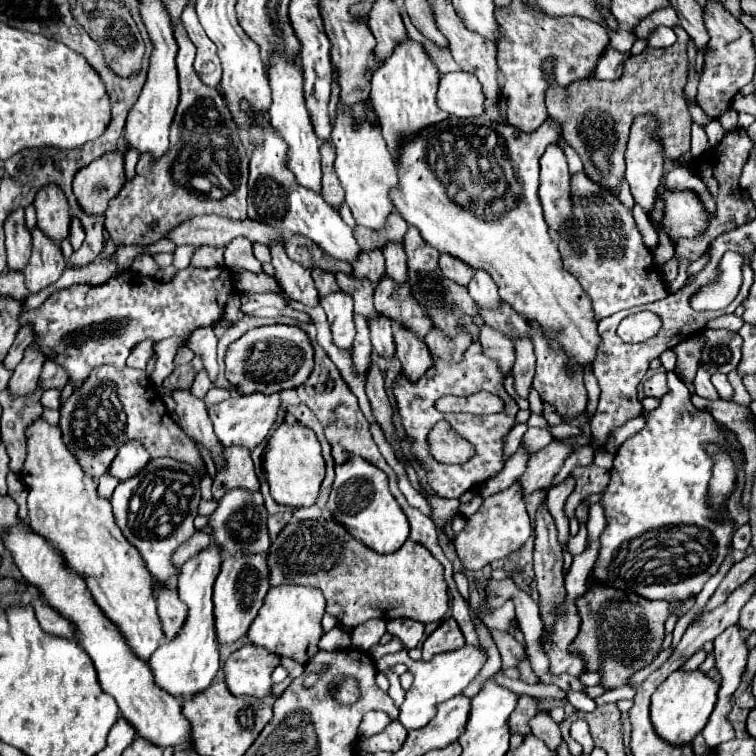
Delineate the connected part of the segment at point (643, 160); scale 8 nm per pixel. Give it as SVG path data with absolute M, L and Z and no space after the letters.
M638 116L632 124L626 150L626 180L634 202L642 206L644 212L654 204L664 166L660 142L652 136L654 128L656 122L650 116Z

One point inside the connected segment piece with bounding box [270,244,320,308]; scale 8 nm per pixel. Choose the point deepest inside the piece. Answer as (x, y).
(296, 281)

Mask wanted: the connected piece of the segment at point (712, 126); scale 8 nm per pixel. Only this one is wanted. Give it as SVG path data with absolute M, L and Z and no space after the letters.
M714 119L710 123L708 123L704 127L704 130L707 134L711 146L716 146L716 144L718 144L718 142L720 142L726 134L726 131L721 126L718 119Z

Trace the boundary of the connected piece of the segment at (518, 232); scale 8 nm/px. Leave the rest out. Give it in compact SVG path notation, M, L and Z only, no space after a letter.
M548 116L534 132L522 132L512 125L499 125L496 131L506 142L508 160L522 184L518 206L504 212L498 220L482 220L454 200L458 188L452 186L452 174L444 174L450 170L452 148L452 138L448 140L446 136L456 136L450 122L430 126L402 146L398 170L400 186L392 192L392 200L402 218L416 226L430 246L442 254L456 256L472 268L488 272L504 302L512 304L526 322L536 322L542 330L548 330L546 334L552 340L566 346L568 374L572 374L576 366L584 370L586 366L592 366L592 360L596 360L596 348L600 348L592 304L576 278L562 268L558 246L548 234L548 224L544 222L538 200L538 162L544 148L558 142L562 134L560 120Z

